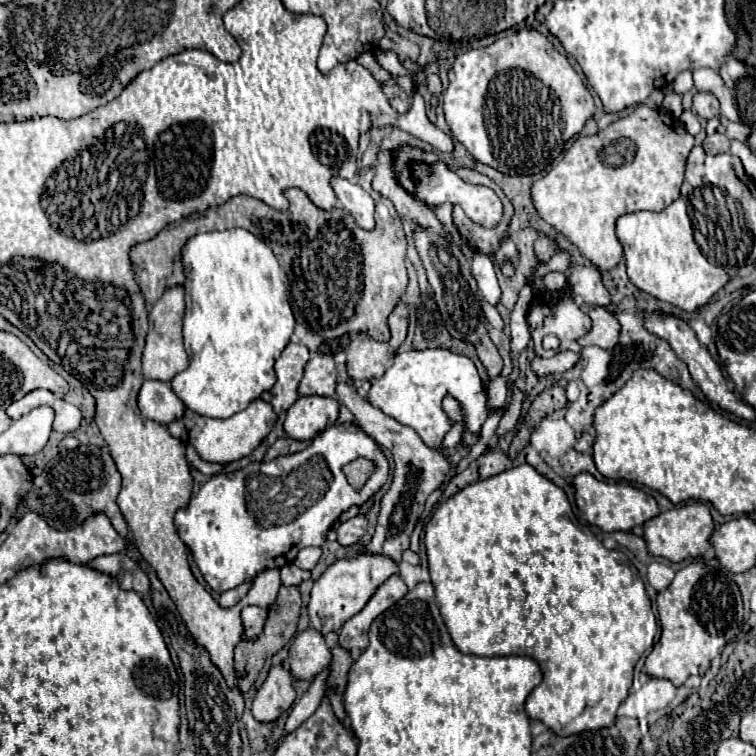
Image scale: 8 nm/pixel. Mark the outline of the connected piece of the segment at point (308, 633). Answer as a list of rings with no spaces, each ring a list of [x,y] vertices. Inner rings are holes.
[[[308,628],[294,638],[290,646],[288,666],[296,678],[314,678],[324,668],[328,668],[330,660],[332,650],[326,646],[324,634]]]

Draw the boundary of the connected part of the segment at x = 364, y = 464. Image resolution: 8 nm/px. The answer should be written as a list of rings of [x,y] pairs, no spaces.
[[[356,458],[354,462],[350,462],[344,468],[346,478],[354,490],[360,490],[366,484],[366,480],[372,476],[374,470],[376,470],[376,464],[372,460],[366,460],[366,458]]]

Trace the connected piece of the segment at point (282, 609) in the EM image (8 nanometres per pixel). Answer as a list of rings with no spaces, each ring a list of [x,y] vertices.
[[[282,586],[280,592],[278,592],[278,598],[276,602],[272,604],[272,608],[268,610],[268,620],[264,624],[264,630],[262,630],[262,636],[254,642],[246,642],[242,640],[238,646],[236,646],[236,654],[234,654],[234,668],[236,668],[236,684],[242,692],[248,692],[252,688],[252,684],[256,682],[266,658],[274,656],[278,650],[282,650],[290,638],[296,634],[296,626],[298,626],[298,618],[300,618],[300,592],[296,586]]]

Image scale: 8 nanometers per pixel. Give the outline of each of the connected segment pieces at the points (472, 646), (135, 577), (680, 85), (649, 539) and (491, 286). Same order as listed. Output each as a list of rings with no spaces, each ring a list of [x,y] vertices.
[[[520,464],[520,466],[500,472],[496,476],[490,476],[486,480],[472,482],[436,506],[432,518],[428,520],[428,524],[424,528],[424,544],[426,544],[432,584],[436,590],[436,602],[438,602],[440,614],[446,622],[446,628],[448,628],[456,648],[464,654],[476,654],[476,656],[520,654],[520,656],[530,656],[538,662],[544,676],[542,676],[542,682],[532,690],[532,694],[526,700],[526,712],[530,718],[544,722],[550,730],[554,730],[560,736],[580,734],[584,730],[606,728],[614,722],[616,710],[618,710],[620,702],[626,700],[628,690],[632,686],[633,670],[638,658],[654,644],[654,637],[658,629],[657,619],[652,611],[650,598],[646,594],[644,582],[638,576],[632,562],[628,560],[628,556],[622,550],[606,550],[604,544],[588,528],[580,528],[580,524],[572,512],[572,504],[560,486],[556,486],[542,474],[538,474],[530,464]]]
[[[126,552],[98,556],[88,566],[116,578],[122,590],[134,590],[138,594],[146,594],[150,588],[148,576],[142,572],[142,568]]]
[[[684,72],[684,74],[678,74],[678,78],[672,82],[672,88],[676,94],[684,94],[692,88],[692,82],[690,82],[690,72]]]
[[[692,502],[666,510],[644,524],[644,540],[648,544],[648,552],[652,556],[664,556],[672,562],[682,562],[686,558],[700,558],[712,546],[710,542],[712,532],[714,532],[714,520],[710,516],[710,508],[702,502]]]
[[[476,254],[472,260],[472,272],[474,272],[474,278],[478,282],[482,296],[490,304],[496,306],[500,300],[500,286],[498,286],[498,280],[496,280],[496,274],[494,274],[494,268],[492,268],[492,262],[488,260],[488,256]]]

